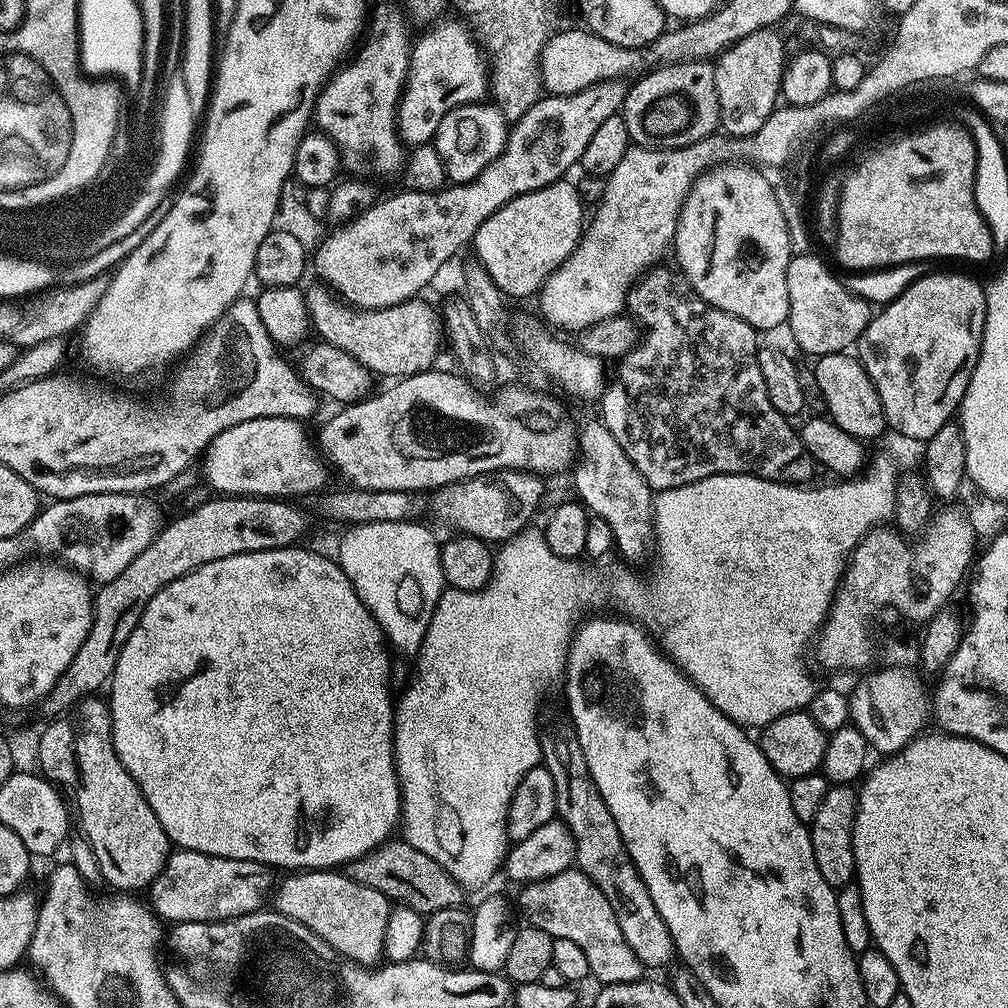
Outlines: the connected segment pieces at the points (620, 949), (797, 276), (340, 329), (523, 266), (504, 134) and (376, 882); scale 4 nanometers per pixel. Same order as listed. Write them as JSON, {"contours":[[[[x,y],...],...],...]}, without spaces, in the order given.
{"contours":[[[[573,866],[562,874],[554,874],[554,878],[525,884],[519,892],[520,904],[528,915],[527,923],[538,930],[546,930],[546,934],[550,934],[553,940],[566,938],[575,942],[582,954],[586,954],[586,962],[590,962],[591,975],[597,976],[601,985],[634,982],[645,975],[646,969],[640,963],[638,954],[634,954],[626,938],[622,938],[622,929],[618,926],[618,918],[614,918],[614,910],[610,910],[610,902],[606,902],[606,894],[602,894],[602,890],[598,890],[598,886],[594,886],[594,882],[590,882],[590,878],[586,878],[586,874],[582,874],[579,868]]],[[[814,254],[793,255],[790,266],[786,270],[786,294],[790,294],[790,310],[788,311],[787,331],[792,331],[796,344],[812,358],[829,356],[835,352],[848,352],[859,341],[866,330],[874,312],[867,300],[849,291],[843,279],[839,280]]],[[[316,282],[312,289],[304,292],[304,301],[308,318],[314,332],[319,339],[344,350],[346,354],[354,358],[368,371],[377,376],[394,376],[392,378],[403,378],[413,376],[415,372],[426,372],[433,367],[436,360],[436,351],[440,348],[440,336],[442,340],[442,328],[438,323],[437,313],[432,313],[430,305],[424,298],[407,300],[398,306],[389,308],[353,308],[341,302],[323,283]]],[[[556,180],[550,186],[515,196],[482,226],[478,226],[475,259],[494,278],[505,297],[535,297],[540,287],[570,258],[586,227],[586,205],[579,198],[577,185]]],[[[492,102],[467,104],[447,112],[442,122],[438,122],[434,137],[436,149],[444,163],[445,177],[452,184],[470,183],[478,174],[482,174],[482,170],[486,170],[486,166],[490,166],[490,162],[500,157],[508,141],[509,131],[509,121],[505,120],[500,109]]],[[[394,838],[380,844],[372,852],[347,865],[346,874],[362,886],[370,886],[370,890],[378,890],[389,902],[418,910],[421,914],[431,914],[447,908],[459,908],[465,903],[466,889],[463,884],[434,862],[422,850],[414,850],[403,838]]]]}

